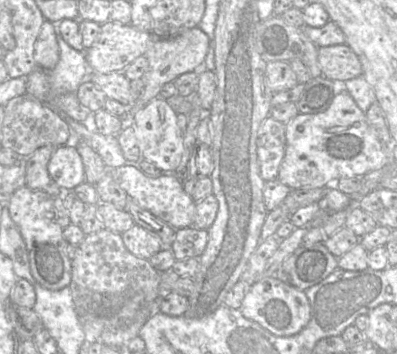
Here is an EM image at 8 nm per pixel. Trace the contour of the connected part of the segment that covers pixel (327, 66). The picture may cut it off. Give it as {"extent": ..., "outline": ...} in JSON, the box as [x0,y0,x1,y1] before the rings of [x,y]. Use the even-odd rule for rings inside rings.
{"extent":[317,44,362,81],"outline":[[[347,44],[318,48],[317,61],[322,77],[332,81],[347,81],[362,76],[362,65]]]}

